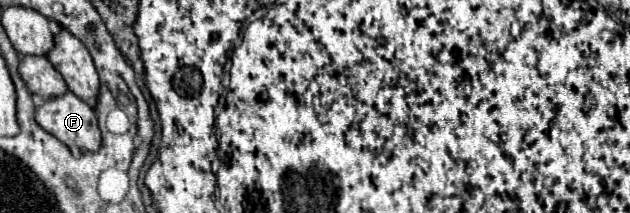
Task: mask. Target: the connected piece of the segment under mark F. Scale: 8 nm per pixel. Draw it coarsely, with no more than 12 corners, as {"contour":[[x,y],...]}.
{"contour":[[72,92],[36,108],[36,122],[68,148],[102,146],[96,112]]}

